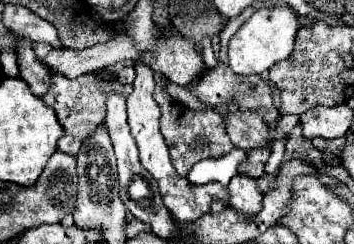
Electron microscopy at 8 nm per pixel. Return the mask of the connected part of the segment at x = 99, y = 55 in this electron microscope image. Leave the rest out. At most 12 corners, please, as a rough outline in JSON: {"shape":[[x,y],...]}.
{"shape":[[119,33],[83,49],[53,49],[45,65],[69,79],[137,59],[135,43]]}

